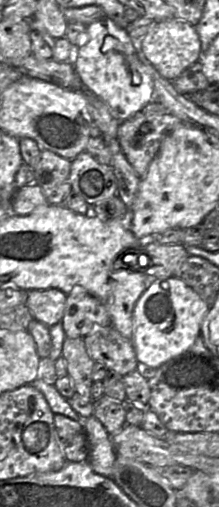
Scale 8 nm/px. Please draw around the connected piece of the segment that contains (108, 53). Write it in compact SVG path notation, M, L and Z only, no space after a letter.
M104 18L87 25L88 40L74 52L74 70L84 88L102 99L119 121L132 118L154 96L153 80L140 61L129 34L112 19Z

